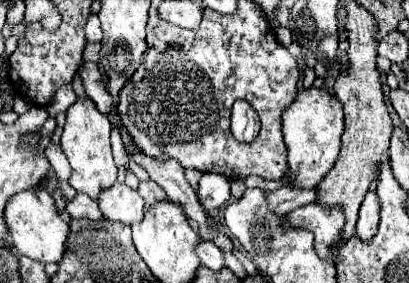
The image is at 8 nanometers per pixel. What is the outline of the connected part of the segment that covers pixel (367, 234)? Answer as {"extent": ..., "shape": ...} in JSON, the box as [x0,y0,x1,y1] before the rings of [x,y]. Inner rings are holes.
{"extent":[355,191,379,243],"shape":[[[369,191],[359,209],[359,221],[357,221],[355,235],[363,243],[369,243],[377,233],[377,225],[379,225],[379,199],[373,191]]]}

